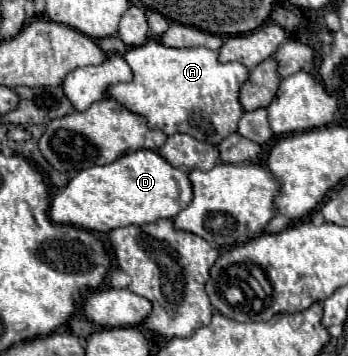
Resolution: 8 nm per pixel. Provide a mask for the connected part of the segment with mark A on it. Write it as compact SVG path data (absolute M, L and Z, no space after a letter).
M151 39L141 47L133 47L123 55L133 69L131 83L109 87L109 97L123 103L129 111L147 117L149 127L161 129L167 135L187 133L197 141L221 143L237 131L237 123L245 113L239 103L241 85L249 79L249 69L241 63L221 63L219 53L193 47L173 49Z

